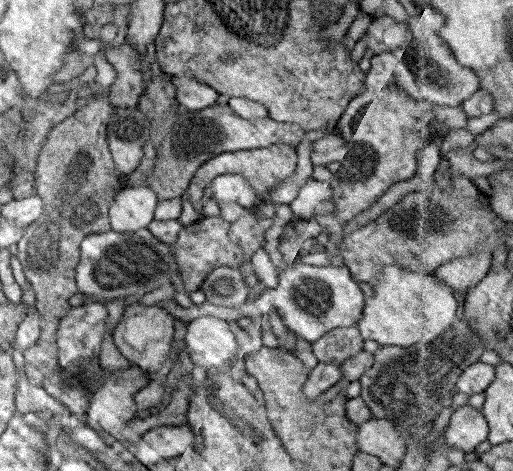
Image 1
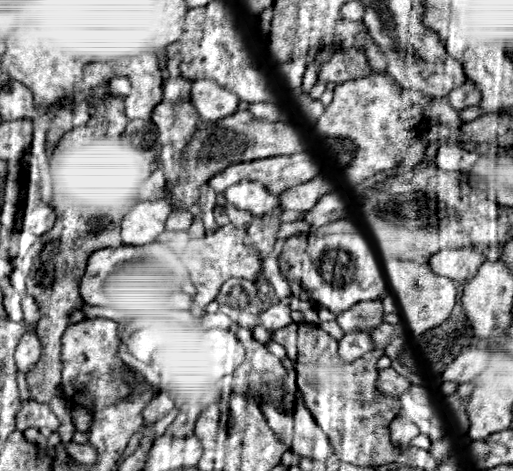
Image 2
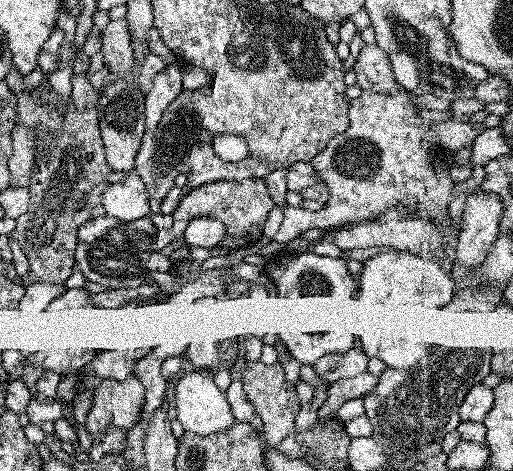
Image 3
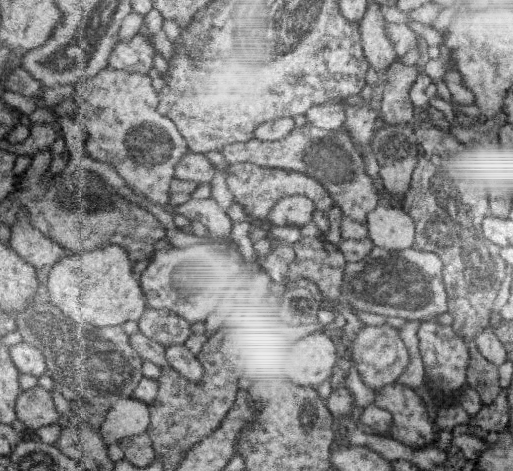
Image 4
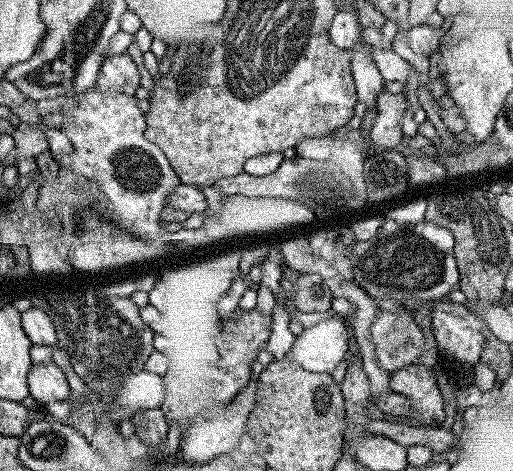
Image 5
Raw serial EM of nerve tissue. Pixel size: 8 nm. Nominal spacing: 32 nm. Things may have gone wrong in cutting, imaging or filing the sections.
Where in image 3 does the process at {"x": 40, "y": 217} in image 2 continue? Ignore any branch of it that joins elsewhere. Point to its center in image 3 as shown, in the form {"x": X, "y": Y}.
{"x": 14, "y": 201}

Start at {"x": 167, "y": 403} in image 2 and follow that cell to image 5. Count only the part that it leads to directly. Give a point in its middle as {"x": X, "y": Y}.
{"x": 392, "y": 405}

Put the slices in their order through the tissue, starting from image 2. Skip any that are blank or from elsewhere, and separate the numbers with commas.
2, 1, 4, 5, 3

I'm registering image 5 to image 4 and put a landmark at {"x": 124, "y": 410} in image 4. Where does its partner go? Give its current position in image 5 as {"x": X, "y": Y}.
{"x": 135, "y": 383}

